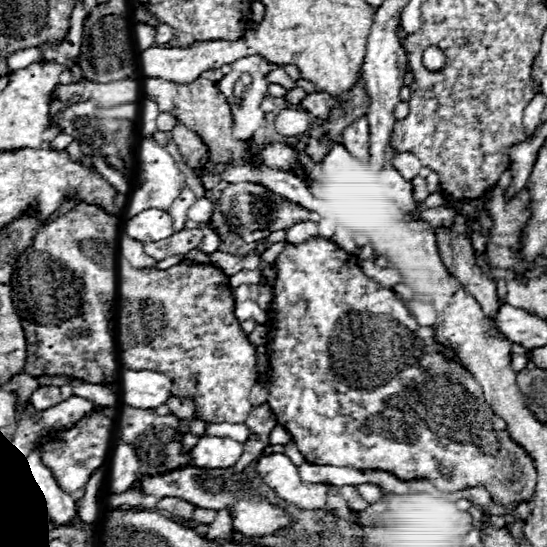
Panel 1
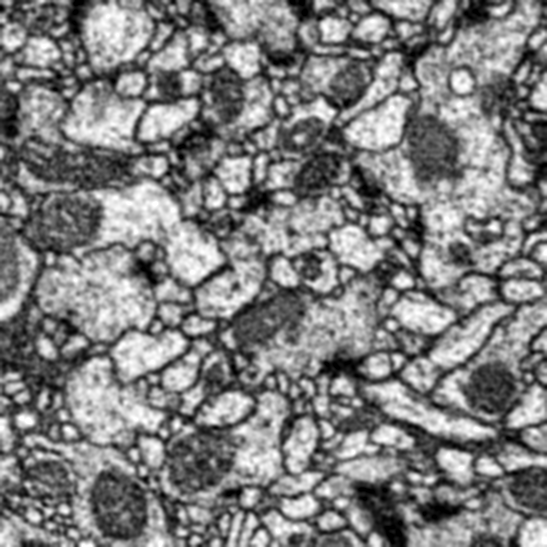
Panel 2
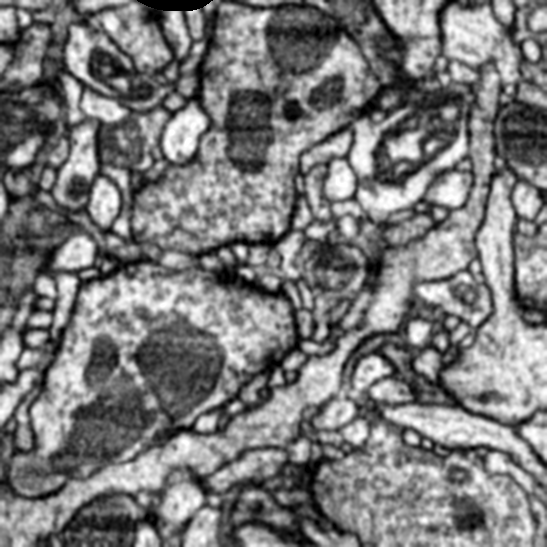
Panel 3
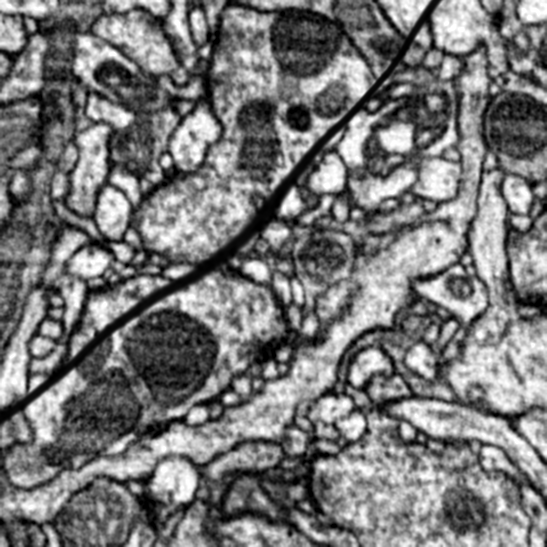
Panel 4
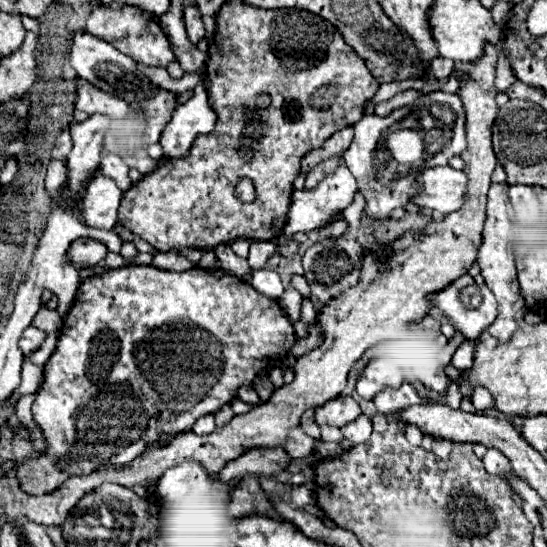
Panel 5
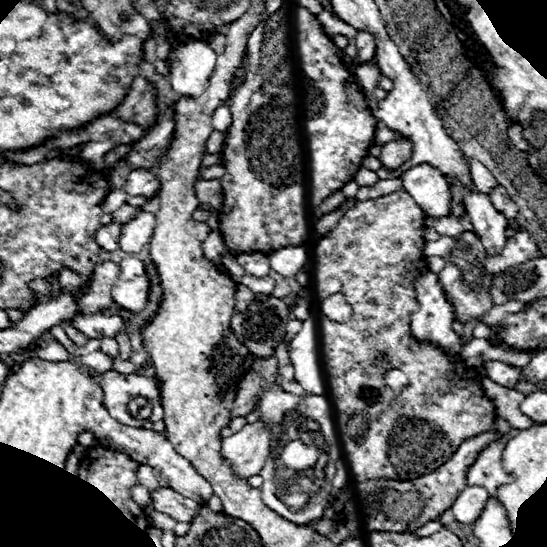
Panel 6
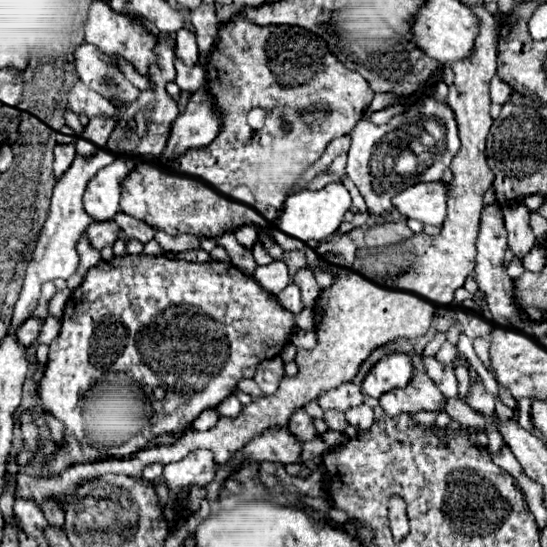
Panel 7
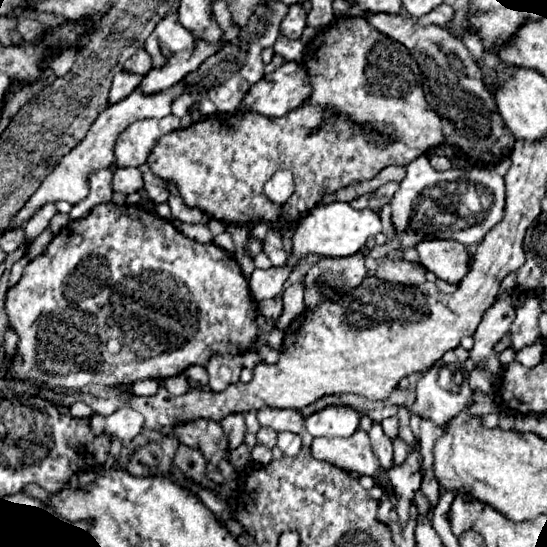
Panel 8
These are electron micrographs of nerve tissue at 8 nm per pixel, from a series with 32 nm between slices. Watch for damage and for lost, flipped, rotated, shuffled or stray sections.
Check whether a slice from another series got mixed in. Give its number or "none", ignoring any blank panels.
2

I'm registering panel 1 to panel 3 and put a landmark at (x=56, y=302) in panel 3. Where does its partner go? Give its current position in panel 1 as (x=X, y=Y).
(x=331, y=482)

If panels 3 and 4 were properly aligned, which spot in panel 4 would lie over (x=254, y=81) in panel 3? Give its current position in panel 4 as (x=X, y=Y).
(x=259, y=86)

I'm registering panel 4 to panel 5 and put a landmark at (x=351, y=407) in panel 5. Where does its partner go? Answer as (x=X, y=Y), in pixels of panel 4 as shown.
(x=346, y=401)

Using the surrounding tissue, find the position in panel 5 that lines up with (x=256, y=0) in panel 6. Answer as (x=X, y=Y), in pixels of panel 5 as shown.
(x=94, y=480)

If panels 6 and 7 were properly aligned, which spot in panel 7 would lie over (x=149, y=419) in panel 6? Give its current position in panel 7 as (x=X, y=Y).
(x=469, y=296)

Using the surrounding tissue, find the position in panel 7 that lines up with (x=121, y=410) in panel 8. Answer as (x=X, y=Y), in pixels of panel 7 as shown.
(x=190, y=452)

